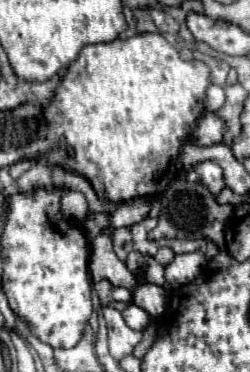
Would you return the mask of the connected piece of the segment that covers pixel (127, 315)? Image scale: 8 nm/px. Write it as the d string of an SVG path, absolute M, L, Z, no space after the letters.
M127 306L127 308L123 310L123 318L125 318L125 322L127 322L129 328L141 330L141 332L143 332L147 326L151 326L151 322L153 322L153 318L151 318L143 308L139 308L139 306Z

